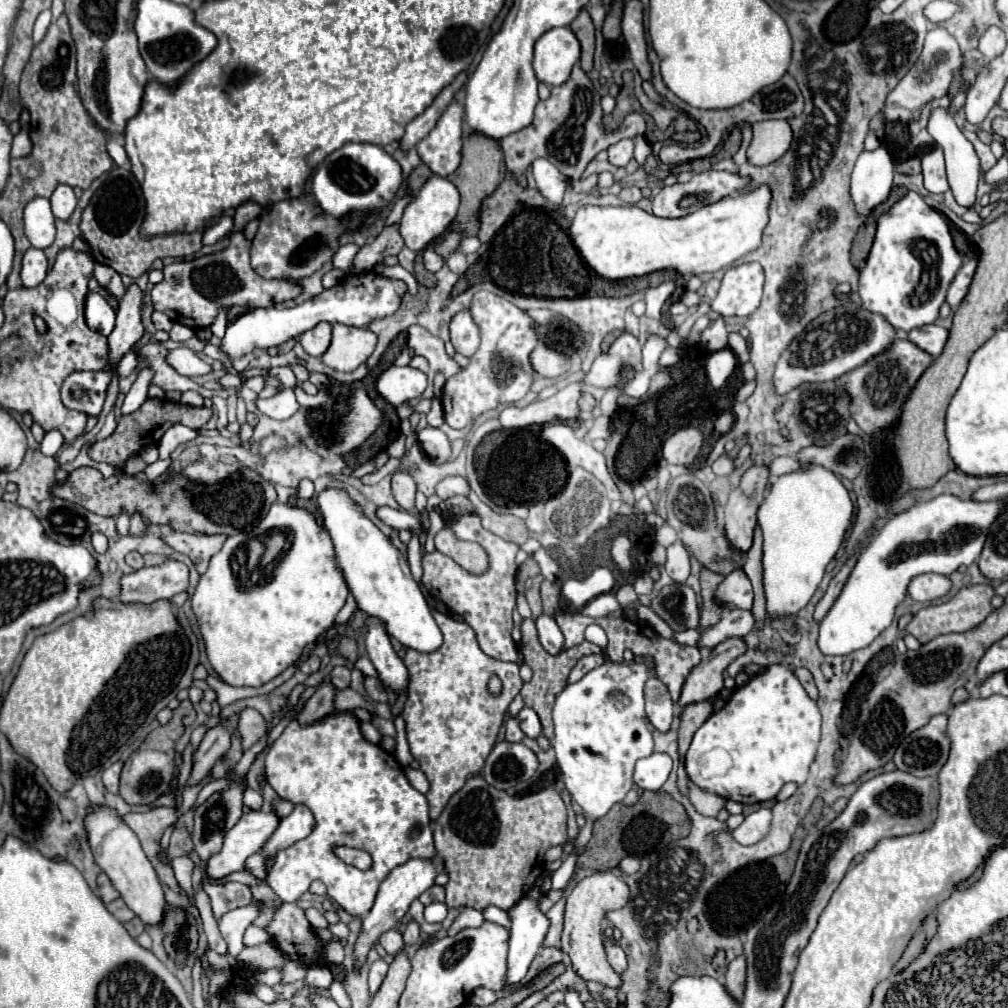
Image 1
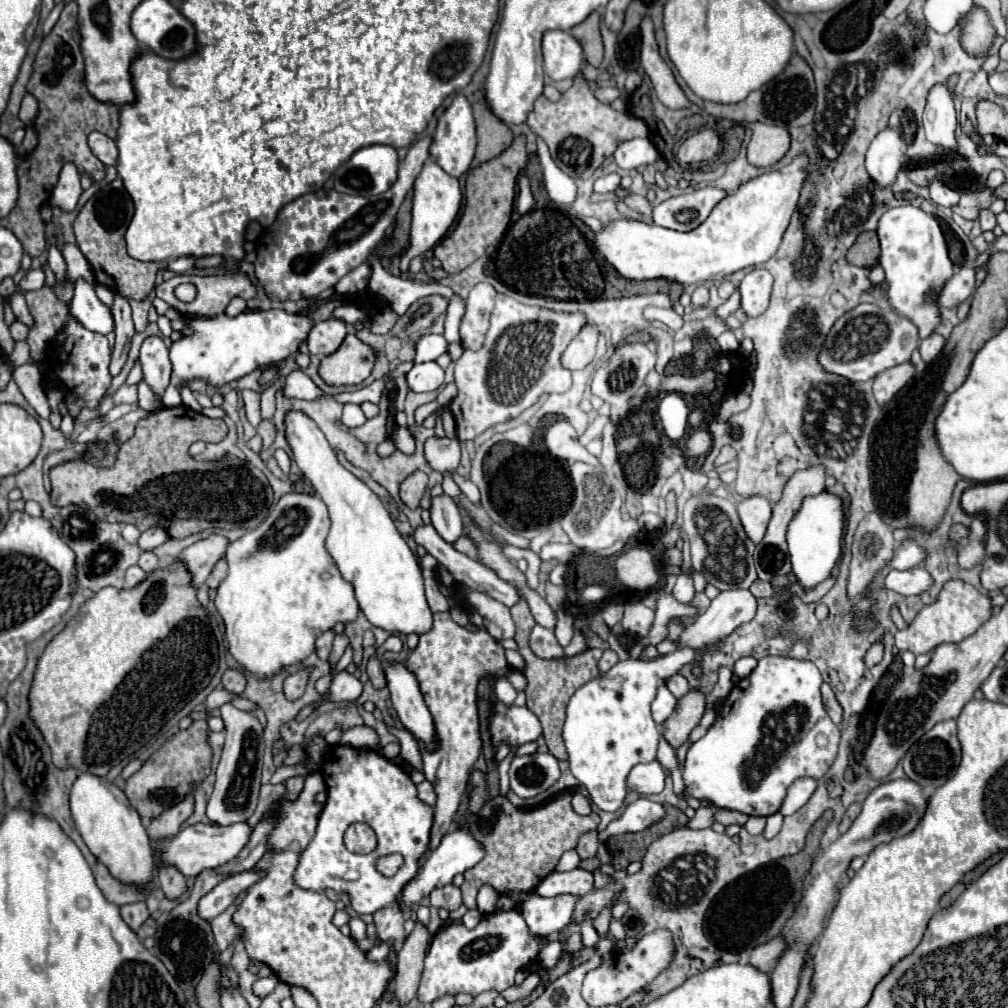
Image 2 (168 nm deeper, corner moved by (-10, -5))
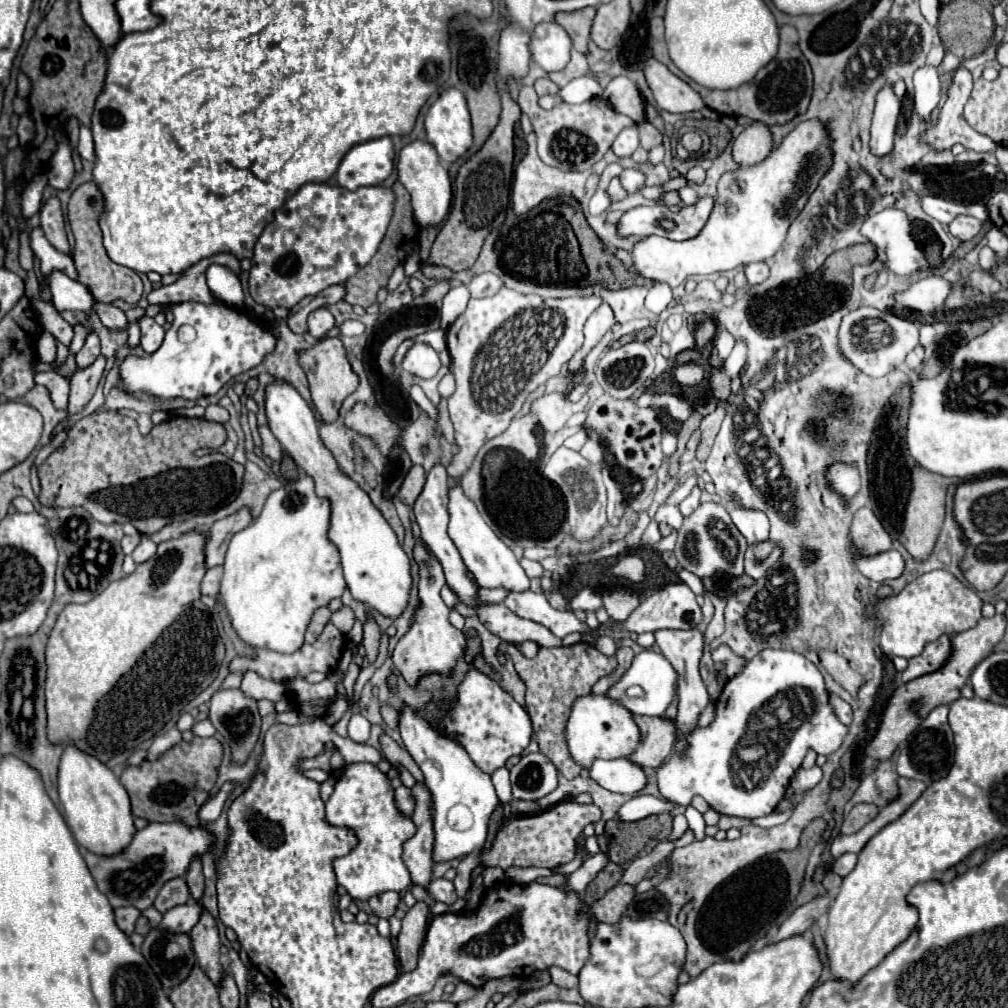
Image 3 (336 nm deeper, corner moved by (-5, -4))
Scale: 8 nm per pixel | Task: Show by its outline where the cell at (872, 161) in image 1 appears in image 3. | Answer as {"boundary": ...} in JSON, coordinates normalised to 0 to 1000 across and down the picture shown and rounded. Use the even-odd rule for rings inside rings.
{"boundary":[[[878,83],[868,95],[868,113],[864,125],[864,149],[866,153],[882,153],[886,149],[888,123],[894,109],[894,99],[886,91],[886,83]]]}

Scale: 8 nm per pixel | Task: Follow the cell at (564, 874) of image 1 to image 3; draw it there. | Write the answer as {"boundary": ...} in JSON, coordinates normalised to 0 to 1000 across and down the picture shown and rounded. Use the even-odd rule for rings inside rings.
{"boundary":[[[630,790],[622,798],[618,798],[612,812],[620,813],[620,815],[630,815],[630,813],[642,812],[646,808],[666,806],[668,802],[672,802],[672,798],[666,796],[666,794],[656,794],[656,792],[650,792],[650,790]]]}

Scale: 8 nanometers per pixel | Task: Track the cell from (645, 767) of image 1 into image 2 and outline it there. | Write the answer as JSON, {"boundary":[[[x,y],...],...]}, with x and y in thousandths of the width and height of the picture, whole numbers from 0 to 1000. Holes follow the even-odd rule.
{"boundary":[[[653,755],[631,759],[623,769],[623,781],[637,789],[657,787],[659,779],[661,779],[661,763]]]}

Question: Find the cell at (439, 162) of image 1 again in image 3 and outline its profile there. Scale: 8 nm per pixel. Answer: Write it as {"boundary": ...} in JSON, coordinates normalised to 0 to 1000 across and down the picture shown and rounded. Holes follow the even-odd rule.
{"boundary":[[[453,87],[439,89],[422,115],[422,129],[424,139],[434,147],[439,161],[451,161],[455,155],[459,155],[469,141],[459,91]]]}

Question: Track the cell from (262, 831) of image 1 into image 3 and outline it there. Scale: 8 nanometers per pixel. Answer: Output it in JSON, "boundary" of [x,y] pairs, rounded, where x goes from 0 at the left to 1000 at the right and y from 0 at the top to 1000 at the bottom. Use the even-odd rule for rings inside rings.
{"boundary":[[[148,815],[142,823],[136,823],[130,837],[112,849],[98,849],[92,845],[84,847],[84,855],[98,879],[98,883],[106,889],[112,901],[134,899],[136,903],[144,903],[156,891],[160,879],[176,869],[186,865],[188,855],[195,847],[203,847],[211,829],[205,827],[203,821],[188,821],[184,817],[158,817]]]}

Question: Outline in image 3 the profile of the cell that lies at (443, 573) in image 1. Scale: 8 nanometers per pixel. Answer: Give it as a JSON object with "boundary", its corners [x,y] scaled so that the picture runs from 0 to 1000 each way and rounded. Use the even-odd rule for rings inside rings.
{"boundary":[[[479,599],[473,603],[473,609],[477,617],[483,621],[483,625],[487,625],[489,629],[493,629],[495,633],[503,637],[517,639],[517,637],[529,635],[529,637],[555,637],[557,639],[557,635],[545,623],[513,611],[501,599]]]}

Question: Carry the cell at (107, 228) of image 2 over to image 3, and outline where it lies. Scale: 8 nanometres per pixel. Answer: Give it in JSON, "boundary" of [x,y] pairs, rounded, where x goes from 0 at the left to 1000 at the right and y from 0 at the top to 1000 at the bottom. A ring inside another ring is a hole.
{"boundary":[[[84,181],[76,185],[76,188],[70,192],[68,198],[68,220],[74,234],[74,266],[78,272],[78,280],[82,280],[94,298],[98,300],[112,300],[116,296],[134,302],[142,292],[142,282],[136,270],[118,264],[106,256],[106,250],[100,240],[100,228],[96,222],[98,212],[102,210],[102,194],[94,181]]]}

